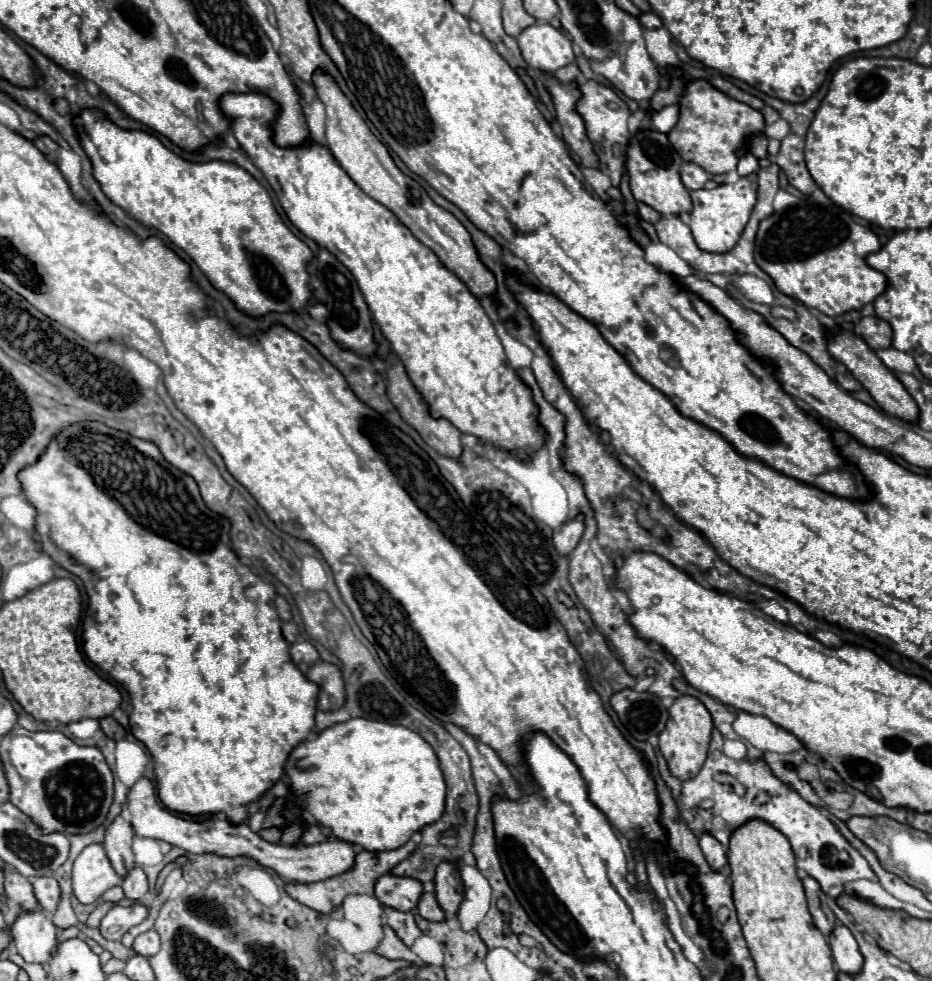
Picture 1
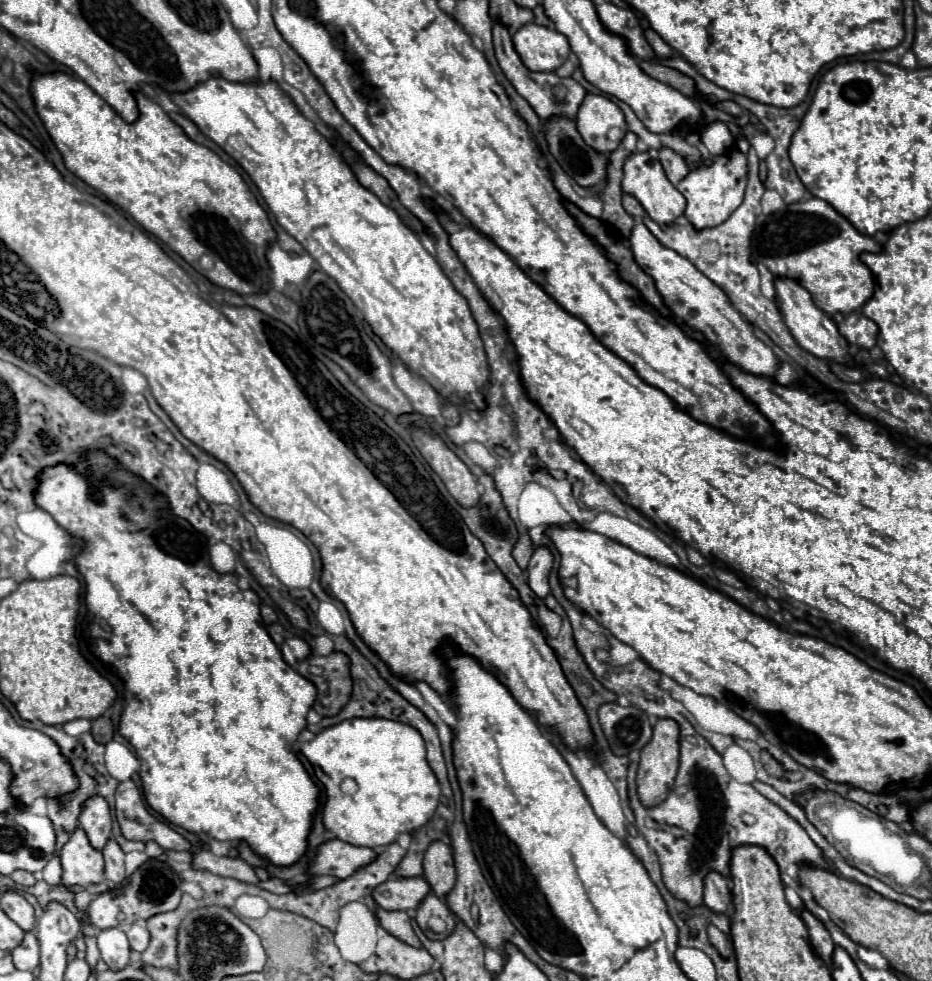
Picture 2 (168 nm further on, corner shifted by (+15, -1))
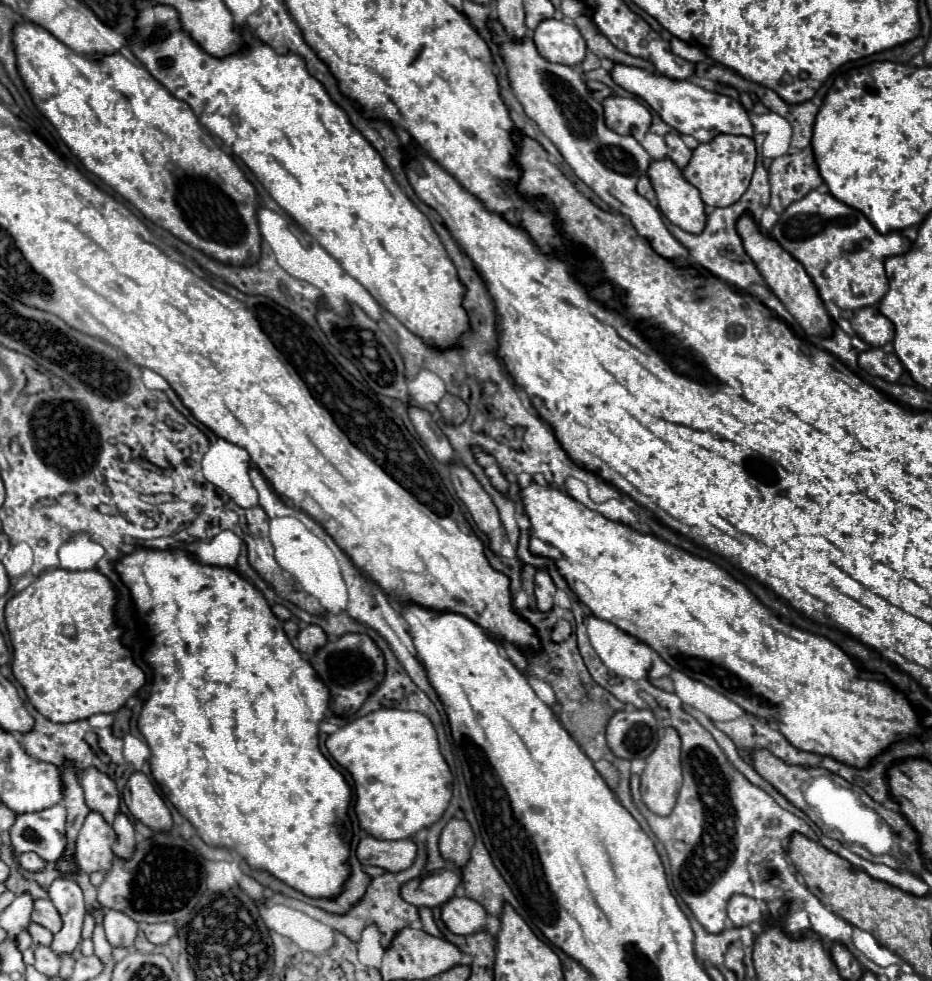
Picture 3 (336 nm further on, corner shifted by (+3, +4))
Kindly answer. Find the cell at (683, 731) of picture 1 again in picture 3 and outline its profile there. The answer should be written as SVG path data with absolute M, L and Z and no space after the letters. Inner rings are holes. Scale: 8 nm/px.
M667 727L663 733L663 739L657 743L655 751L647 757L645 771L641 773L641 797L645 805L657 813L657 815L669 815L673 809L679 789L681 789L681 739L677 735L677 729Z

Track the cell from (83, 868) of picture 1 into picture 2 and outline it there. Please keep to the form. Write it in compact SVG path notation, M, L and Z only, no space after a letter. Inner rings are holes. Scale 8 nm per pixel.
M77 828L69 842L61 848L61 866L63 866L63 886L89 886L95 882L105 882L103 856L87 840L87 834Z

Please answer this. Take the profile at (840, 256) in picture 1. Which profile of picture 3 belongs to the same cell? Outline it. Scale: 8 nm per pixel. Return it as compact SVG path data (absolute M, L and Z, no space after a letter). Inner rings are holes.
M811 191L803 199L791 203L783 215L779 215L769 237L805 267L821 299L833 301L841 309L861 309L879 303L887 291L883 261L891 255L909 251L911 243L909 239L903 241L899 233L881 235L861 211L819 191Z

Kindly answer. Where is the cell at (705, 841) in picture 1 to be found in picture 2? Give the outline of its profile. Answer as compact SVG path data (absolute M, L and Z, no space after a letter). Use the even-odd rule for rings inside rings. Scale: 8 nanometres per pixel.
M711 872L705 878L705 906L715 914L727 914L731 910L731 888L729 882L717 874Z

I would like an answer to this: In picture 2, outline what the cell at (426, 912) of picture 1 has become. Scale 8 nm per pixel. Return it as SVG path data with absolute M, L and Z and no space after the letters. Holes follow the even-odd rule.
M429 894L429 896L421 902L421 906L417 908L415 920L417 920L419 928L425 932L425 936L431 940L441 940L446 938L453 932L453 928L455 928L455 924L457 924L457 918L455 918L455 914L449 910L447 902L441 900L441 898L437 898L435 894ZM431 916L439 916L439 918L445 920L446 930L444 932L436 933L427 928L427 920L429 920Z

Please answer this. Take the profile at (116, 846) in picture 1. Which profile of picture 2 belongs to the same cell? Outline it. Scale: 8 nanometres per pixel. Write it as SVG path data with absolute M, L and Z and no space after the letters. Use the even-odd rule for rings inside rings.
M89 796L79 814L79 826L87 832L93 848L101 850L111 838L111 810L103 796Z

